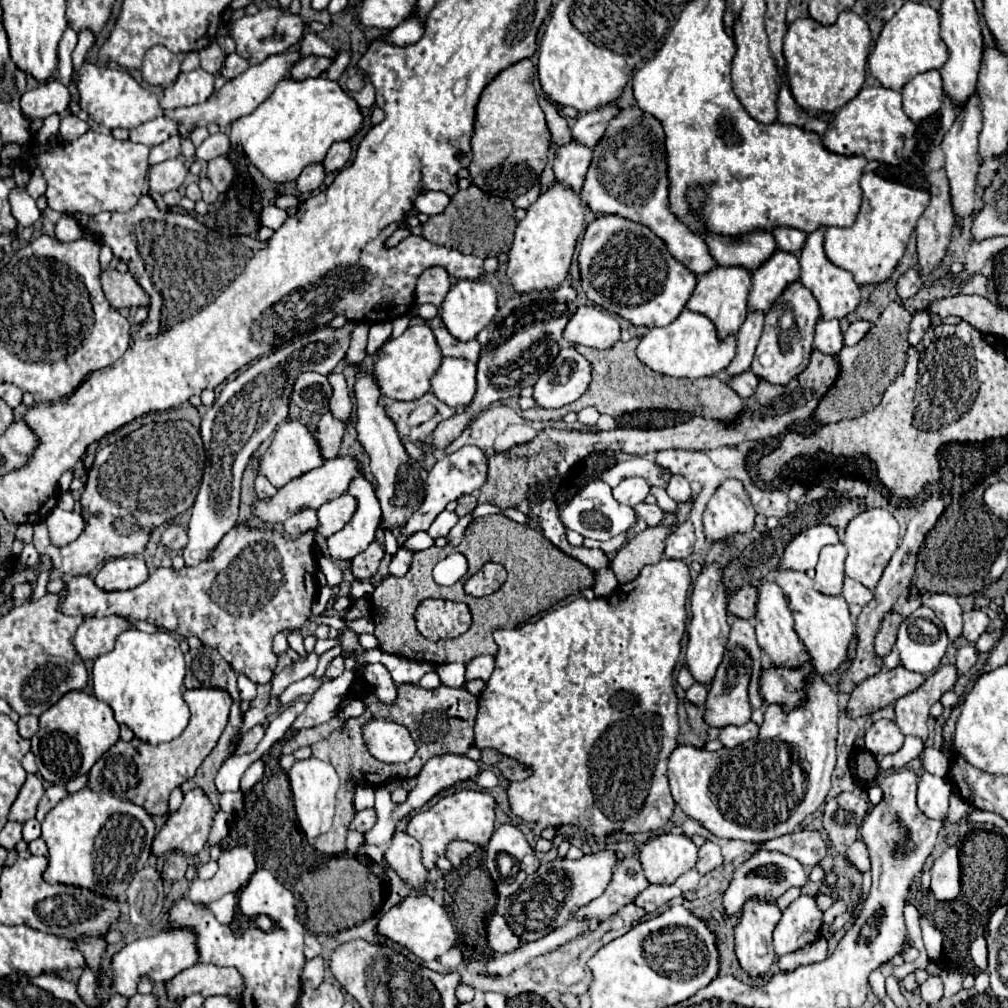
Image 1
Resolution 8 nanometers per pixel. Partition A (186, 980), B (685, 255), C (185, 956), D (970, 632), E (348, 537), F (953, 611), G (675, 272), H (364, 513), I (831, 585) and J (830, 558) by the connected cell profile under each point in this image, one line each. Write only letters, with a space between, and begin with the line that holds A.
A
B
C
D
E H
F
G
I J

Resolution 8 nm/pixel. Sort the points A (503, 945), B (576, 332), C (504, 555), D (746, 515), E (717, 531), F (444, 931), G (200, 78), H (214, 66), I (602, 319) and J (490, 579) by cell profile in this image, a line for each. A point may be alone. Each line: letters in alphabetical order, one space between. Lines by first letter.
A
B I
C
D E
F
G
H
J

